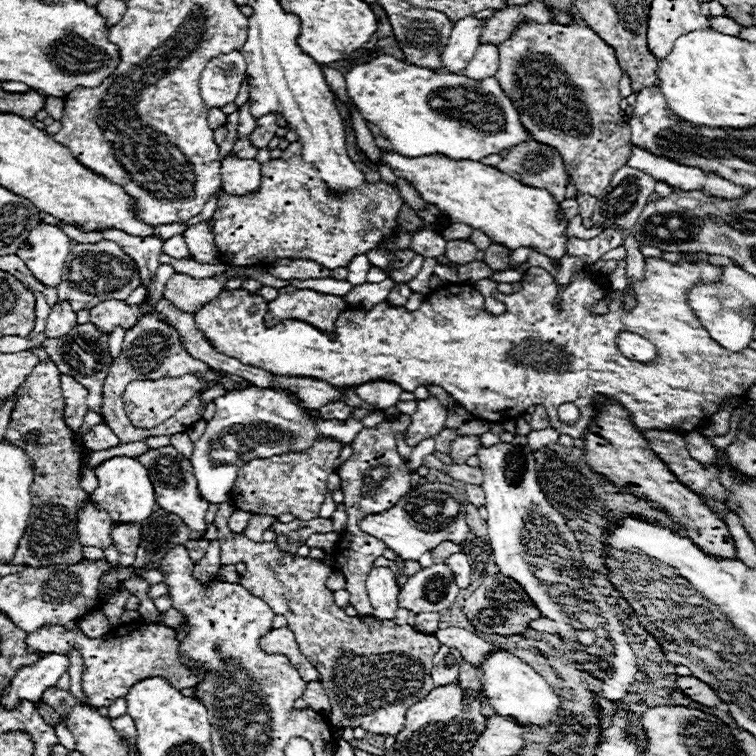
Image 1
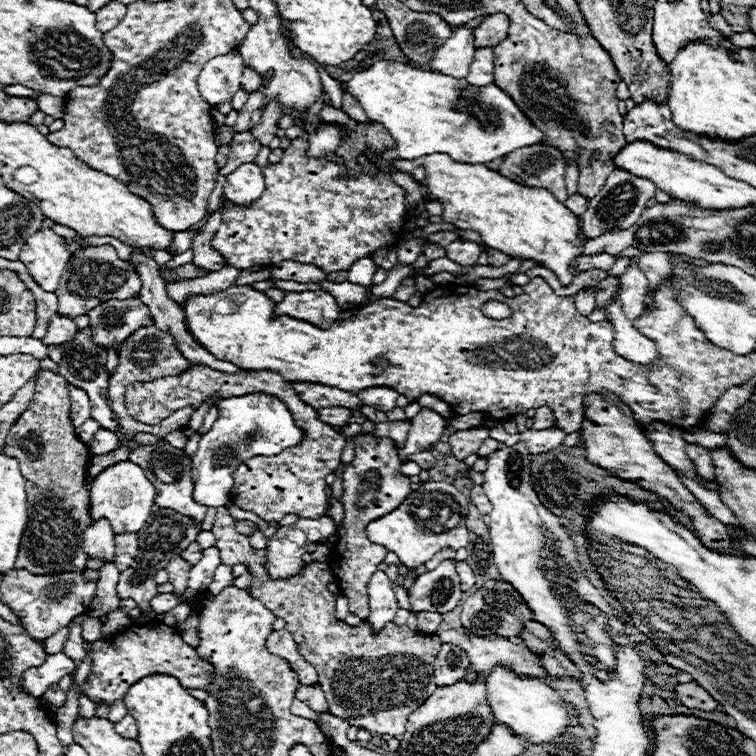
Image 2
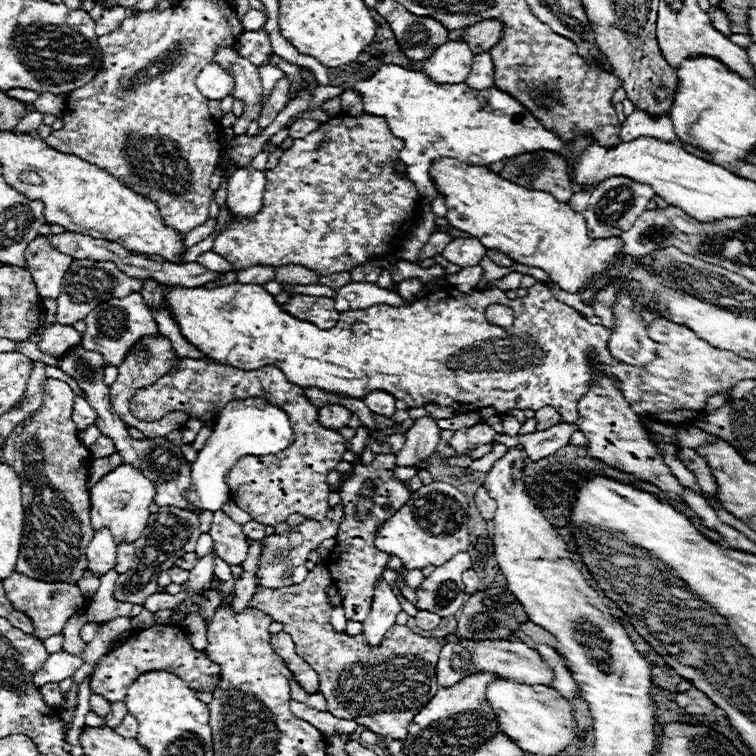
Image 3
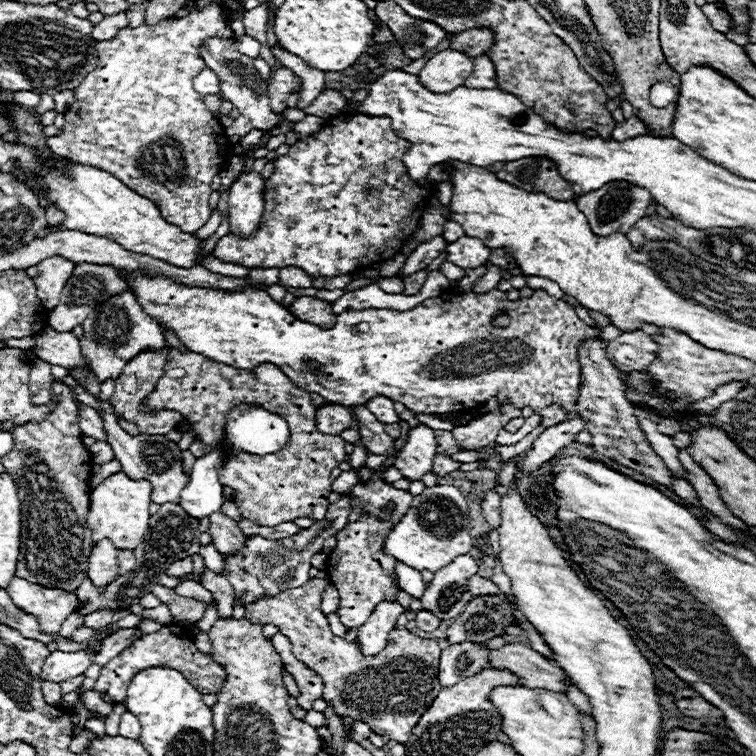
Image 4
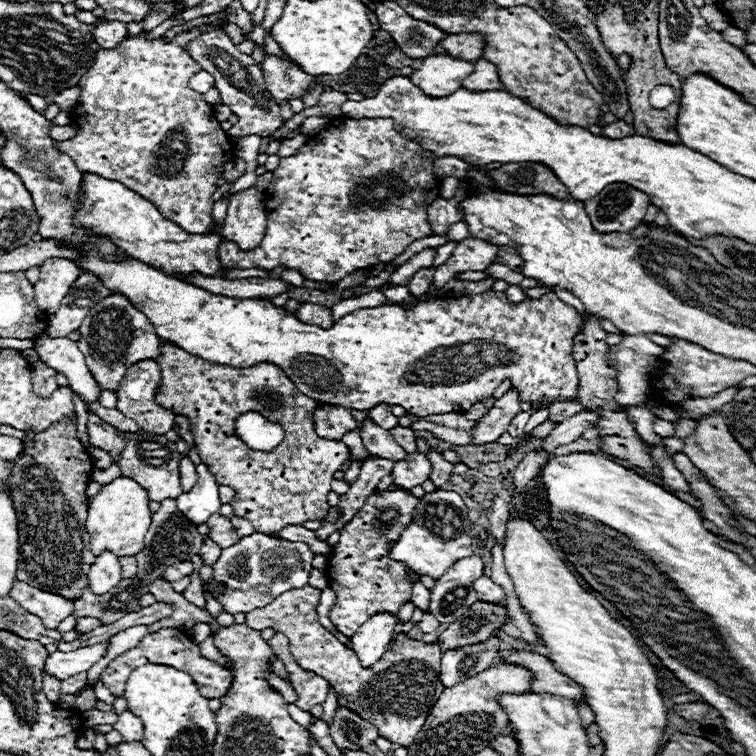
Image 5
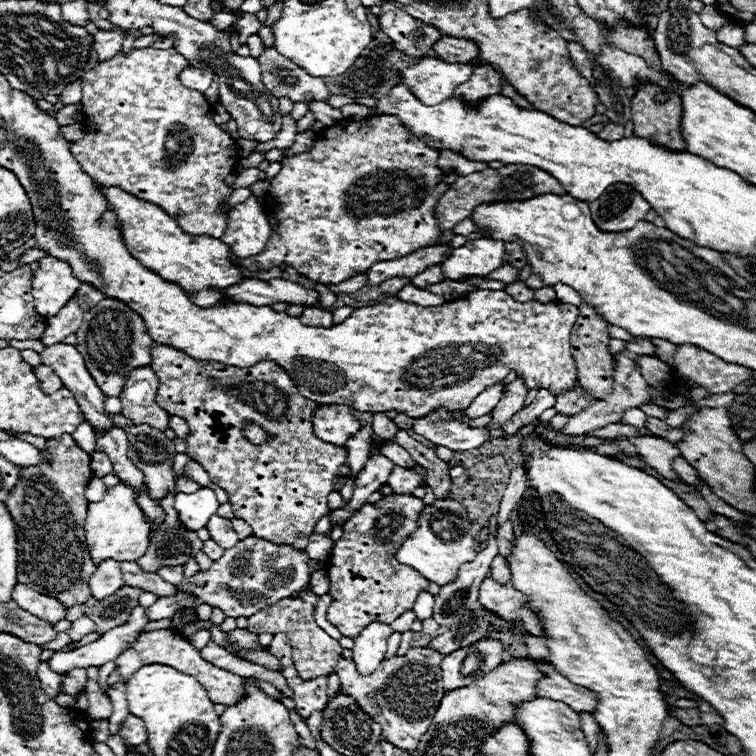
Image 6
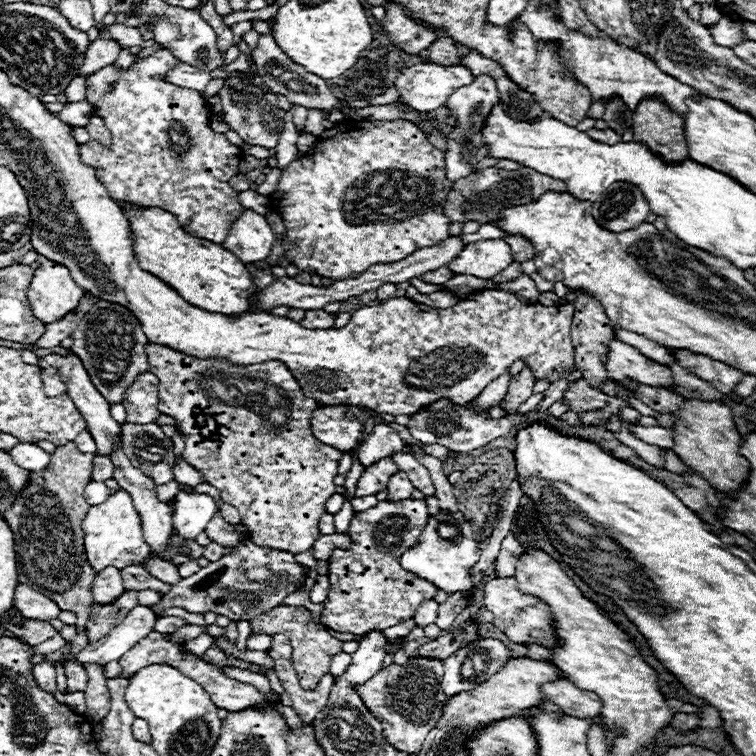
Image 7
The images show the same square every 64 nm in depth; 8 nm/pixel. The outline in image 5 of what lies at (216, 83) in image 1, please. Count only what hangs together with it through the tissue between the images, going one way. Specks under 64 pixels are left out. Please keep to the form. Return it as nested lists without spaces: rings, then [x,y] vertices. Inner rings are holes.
[[[200,70],[200,72],[194,74],[194,78],[190,80],[190,86],[192,86],[192,90],[204,94],[204,92],[208,92],[208,90],[214,86],[214,76],[212,76],[210,72],[206,72],[206,70]]]

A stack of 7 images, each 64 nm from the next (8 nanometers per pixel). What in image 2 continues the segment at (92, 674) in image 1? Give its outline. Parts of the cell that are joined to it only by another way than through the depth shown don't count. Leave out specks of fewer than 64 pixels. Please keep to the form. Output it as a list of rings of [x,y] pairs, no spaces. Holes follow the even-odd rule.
[[[152,622],[148,626],[132,624],[106,642],[84,642],[84,650],[92,656],[92,666],[86,682],[82,684],[82,692],[96,704],[110,706],[112,702],[122,700],[132,684],[150,674],[172,674],[182,682],[184,688],[198,690],[208,688],[212,678],[212,664],[196,656],[194,648],[190,648],[178,634],[178,628],[170,628],[160,622]]]

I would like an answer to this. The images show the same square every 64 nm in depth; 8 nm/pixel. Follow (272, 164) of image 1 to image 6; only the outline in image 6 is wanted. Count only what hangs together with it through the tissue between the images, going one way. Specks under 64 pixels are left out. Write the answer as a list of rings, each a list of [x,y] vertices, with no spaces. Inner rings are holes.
[[[372,116],[372,118],[364,118],[364,120],[338,120],[340,124],[336,126],[328,126],[324,128],[312,148],[308,148],[306,152],[302,154],[296,154],[292,158],[282,158],[282,168],[280,172],[272,178],[272,184],[266,192],[266,198],[270,200],[268,202],[268,210],[276,216],[278,220],[278,226],[272,228],[270,232],[270,238],[268,238],[268,244],[266,248],[256,254],[256,256],[250,256],[250,258],[238,258],[232,254],[232,262],[244,270],[270,270],[274,266],[292,266],[296,268],[302,276],[314,280],[314,282],[320,282],[320,284],[338,284],[338,282],[344,282],[346,278],[350,276],[356,276],[360,272],[366,272],[370,266],[374,266],[376,262],[384,262],[384,260],[396,260],[396,258],[402,258],[406,254],[410,254],[412,250],[416,248],[422,248],[422,246],[430,246],[438,240],[438,236],[442,234],[440,228],[438,228],[438,222],[436,218],[432,216],[432,210],[438,202],[438,198],[442,198],[442,194],[448,190],[446,182],[444,182],[444,174],[436,168],[436,160],[440,156],[438,150],[432,150],[430,146],[426,146],[426,142],[420,142],[416,136],[412,136],[402,124],[400,120],[392,118],[392,116]]]

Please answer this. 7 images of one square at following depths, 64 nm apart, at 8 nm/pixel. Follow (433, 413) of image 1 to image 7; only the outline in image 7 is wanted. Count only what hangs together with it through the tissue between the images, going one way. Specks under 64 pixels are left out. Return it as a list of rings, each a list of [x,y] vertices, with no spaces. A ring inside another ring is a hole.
[[[398,470],[388,480],[386,490],[388,490],[388,500],[404,500],[404,498],[410,498],[410,494],[414,490],[414,484],[410,482],[410,478],[408,478],[406,472]]]

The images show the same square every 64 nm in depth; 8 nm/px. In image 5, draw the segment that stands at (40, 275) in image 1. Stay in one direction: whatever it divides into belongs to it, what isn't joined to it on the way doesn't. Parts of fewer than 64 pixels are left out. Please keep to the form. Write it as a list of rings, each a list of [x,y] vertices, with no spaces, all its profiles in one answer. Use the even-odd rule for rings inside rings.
[[[48,258],[48,262],[40,264],[40,280],[34,284],[36,290],[36,302],[40,310],[54,314],[72,286],[72,282],[78,278],[78,266],[72,260],[66,258]]]

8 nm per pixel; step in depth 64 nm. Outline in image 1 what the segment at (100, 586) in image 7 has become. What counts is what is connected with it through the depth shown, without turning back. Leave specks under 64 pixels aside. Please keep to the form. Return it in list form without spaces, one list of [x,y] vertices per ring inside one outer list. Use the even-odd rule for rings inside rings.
[[[86,496],[82,508],[78,510],[78,534],[82,546],[98,546],[98,548],[108,548],[112,544],[110,538],[110,528],[112,528],[112,518],[96,508],[92,496]]]

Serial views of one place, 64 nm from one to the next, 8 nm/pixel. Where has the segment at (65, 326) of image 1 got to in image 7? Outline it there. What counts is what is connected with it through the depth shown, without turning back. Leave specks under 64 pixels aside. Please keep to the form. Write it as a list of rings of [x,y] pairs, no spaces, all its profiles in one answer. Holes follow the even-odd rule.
[[[74,352],[68,354],[68,356],[48,354],[48,356],[42,356],[42,358],[40,358],[40,368],[48,368],[48,366],[52,366],[52,368],[58,370],[62,382],[66,384],[66,392],[68,392],[68,394],[72,396],[72,400],[76,402],[76,408],[80,410],[80,414],[84,414],[84,420],[86,420],[86,424],[88,424],[88,430],[90,430],[90,434],[92,434],[92,438],[94,438],[94,442],[96,442],[96,446],[98,446],[96,454],[108,454],[108,456],[110,456],[110,452],[112,452],[112,450],[110,450],[110,448],[112,448],[112,438],[114,438],[116,434],[120,434],[122,428],[120,428],[120,424],[110,416],[108,402],[106,402],[106,398],[96,390],[96,386],[92,384],[92,380],[88,378],[88,372],[86,372],[82,360],[80,360]]]

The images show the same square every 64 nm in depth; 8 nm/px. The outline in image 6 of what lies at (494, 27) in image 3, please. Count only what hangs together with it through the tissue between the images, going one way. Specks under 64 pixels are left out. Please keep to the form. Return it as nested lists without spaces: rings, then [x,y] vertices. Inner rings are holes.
[[[442,36],[434,44],[434,52],[438,58],[444,58],[446,62],[470,62],[476,58],[476,54],[480,54],[476,42],[454,36]]]

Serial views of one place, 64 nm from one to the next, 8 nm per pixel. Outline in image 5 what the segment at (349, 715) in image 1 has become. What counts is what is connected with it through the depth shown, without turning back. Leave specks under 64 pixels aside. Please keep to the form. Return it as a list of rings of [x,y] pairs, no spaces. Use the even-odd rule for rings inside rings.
[[[212,514],[212,518],[208,518],[208,528],[210,528],[208,538],[212,538],[220,548],[230,548],[240,540],[230,518],[226,518],[226,516]],[[314,586],[296,588],[278,596],[272,604],[246,612],[246,624],[264,630],[274,628],[282,632],[292,646],[292,656],[300,666],[312,670],[328,680],[334,688],[340,706],[356,712],[364,720],[378,728],[378,734],[398,746],[410,746],[412,738],[424,724],[428,710],[440,698],[444,686],[440,684],[440,658],[442,648],[422,640],[412,640],[404,632],[390,642],[384,656],[374,666],[360,666],[354,650],[342,644],[316,620],[316,602],[320,600],[320,590]]]

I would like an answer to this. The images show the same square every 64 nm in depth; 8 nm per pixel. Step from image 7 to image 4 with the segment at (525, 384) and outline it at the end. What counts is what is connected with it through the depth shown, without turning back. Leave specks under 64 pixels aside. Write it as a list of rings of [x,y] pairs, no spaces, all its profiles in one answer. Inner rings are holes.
[[[500,404],[496,412],[480,416],[466,426],[458,426],[452,430],[454,440],[460,448],[484,448],[494,446],[498,430],[512,418],[522,416],[522,412],[510,404]]]

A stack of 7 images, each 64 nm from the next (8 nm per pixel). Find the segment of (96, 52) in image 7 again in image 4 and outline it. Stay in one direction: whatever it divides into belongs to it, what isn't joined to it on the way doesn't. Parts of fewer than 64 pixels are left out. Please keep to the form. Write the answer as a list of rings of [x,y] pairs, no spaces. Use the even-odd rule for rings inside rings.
[[[118,12],[118,14],[112,14],[112,16],[104,16],[104,20],[94,26],[92,38],[96,38],[96,40],[112,38],[120,30],[120,26],[126,26],[126,24],[128,24],[128,18],[126,18],[124,12]]]

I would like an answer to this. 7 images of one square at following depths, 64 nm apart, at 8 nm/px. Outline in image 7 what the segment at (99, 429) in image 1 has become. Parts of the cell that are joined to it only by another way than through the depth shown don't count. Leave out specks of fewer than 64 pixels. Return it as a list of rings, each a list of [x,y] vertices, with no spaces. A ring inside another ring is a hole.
[[[96,454],[96,458],[94,458],[94,466],[92,466],[92,480],[100,480],[100,482],[104,482],[104,480],[112,478],[112,472],[114,472],[114,466],[112,466],[110,458],[108,458],[108,456],[100,456],[100,454]]]

